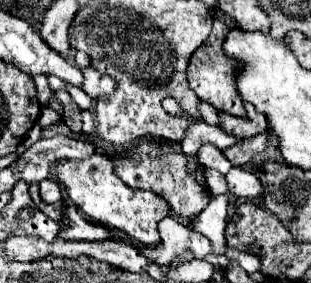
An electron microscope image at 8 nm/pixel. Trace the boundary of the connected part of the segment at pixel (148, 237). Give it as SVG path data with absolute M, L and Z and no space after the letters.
M94 154L88 160L64 160L56 166L58 180L64 184L68 198L94 222L102 226L118 228L130 238L142 242L144 246L156 246L160 242L158 222L168 216L168 204L154 192L130 188L116 174L114 166L106 156Z

